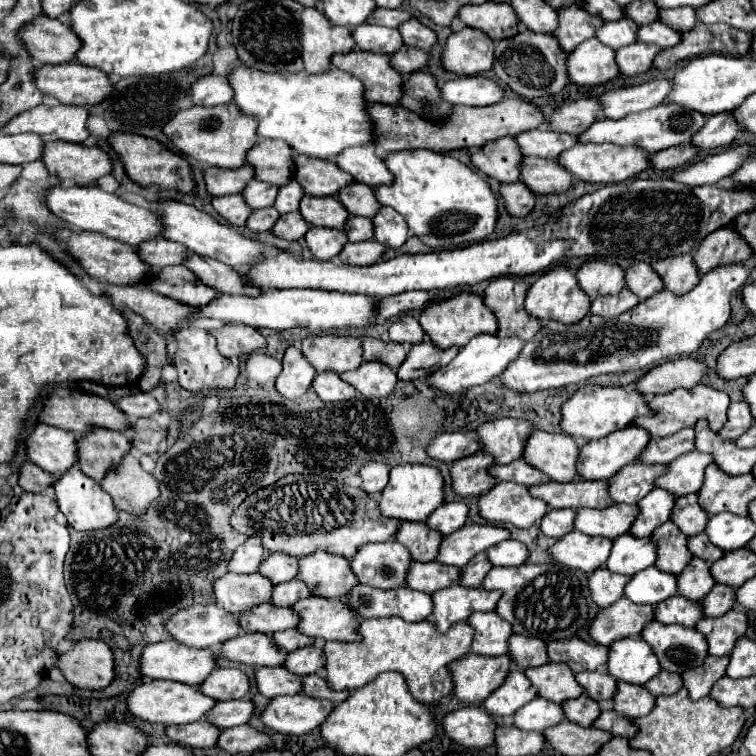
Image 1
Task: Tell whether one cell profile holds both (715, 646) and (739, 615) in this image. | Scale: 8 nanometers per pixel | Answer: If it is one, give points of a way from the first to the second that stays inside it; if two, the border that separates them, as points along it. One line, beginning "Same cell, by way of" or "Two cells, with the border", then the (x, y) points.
Same cell, by way of (714, 636)

